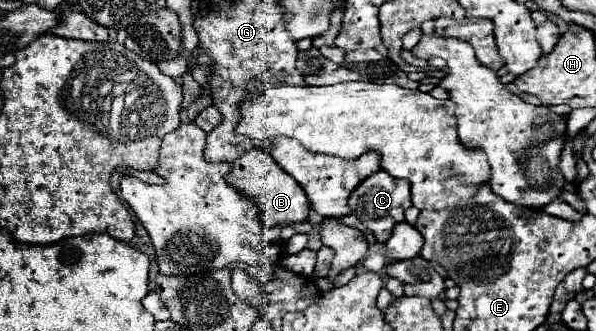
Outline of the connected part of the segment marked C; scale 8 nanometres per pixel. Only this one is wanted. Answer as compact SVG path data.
M385 170L365 178L349 196L351 214L361 220L377 238L377 242L387 242L391 230L397 222L405 222L405 210L411 206L411 188L407 180L399 180L389 176Z

